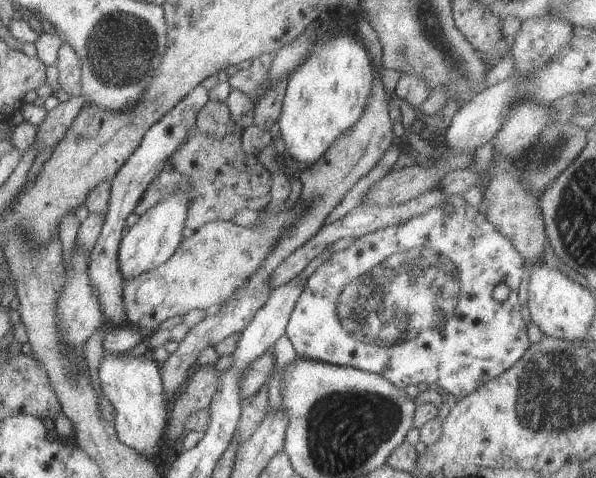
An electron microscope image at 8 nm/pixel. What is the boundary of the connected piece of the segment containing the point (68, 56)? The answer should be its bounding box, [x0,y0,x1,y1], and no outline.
[56,43,83,97]

